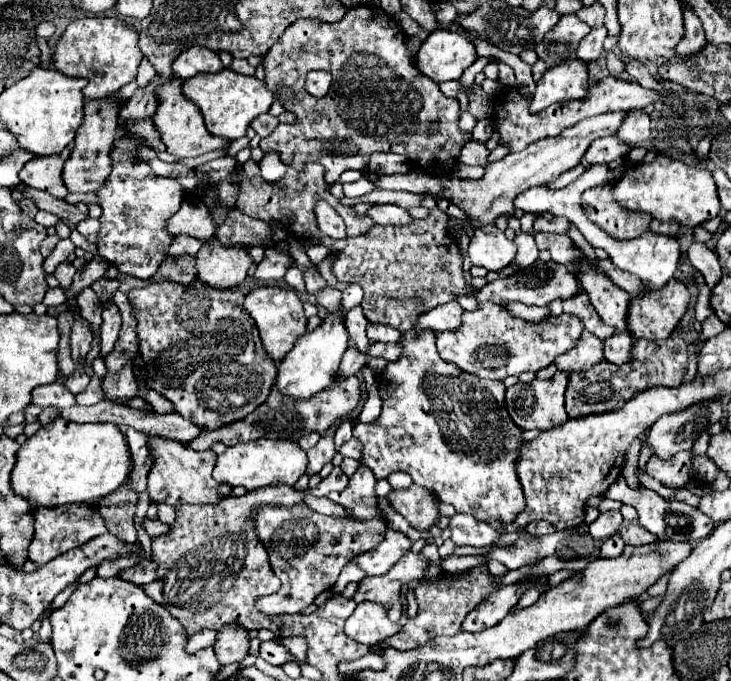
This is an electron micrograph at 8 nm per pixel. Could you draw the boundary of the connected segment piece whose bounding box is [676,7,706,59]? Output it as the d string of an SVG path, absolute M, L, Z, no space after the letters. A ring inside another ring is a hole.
M684 7L684 27L686 27L684 37L678 43L678 47L676 47L676 55L680 59L690 57L690 55L702 51L702 45L706 45L704 31L702 31L702 25L700 25L698 17L692 11L688 11L686 7Z

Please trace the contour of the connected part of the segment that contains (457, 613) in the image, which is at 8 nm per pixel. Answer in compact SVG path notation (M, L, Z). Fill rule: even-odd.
M478 565L474 569L468 569L466 577L454 581L454 579L442 579L434 585L420 585L414 589L418 609L422 613L416 615L412 623L408 623L408 633L398 633L392 639L386 641L388 647L394 649L416 649L422 647L426 641L438 637L438 635L456 635L460 631L460 625L468 611L472 611L484 597L488 597L494 591L492 587L492 575L488 573L486 565ZM418 631L418 633L416 633Z

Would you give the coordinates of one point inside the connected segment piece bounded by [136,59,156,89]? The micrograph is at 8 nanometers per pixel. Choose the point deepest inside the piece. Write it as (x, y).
(145, 73)

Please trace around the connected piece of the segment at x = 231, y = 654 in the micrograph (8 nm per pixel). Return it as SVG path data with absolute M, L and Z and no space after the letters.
M224 627L218 631L218 639L214 643L214 653L222 665L240 663L248 655L248 633L242 627Z

